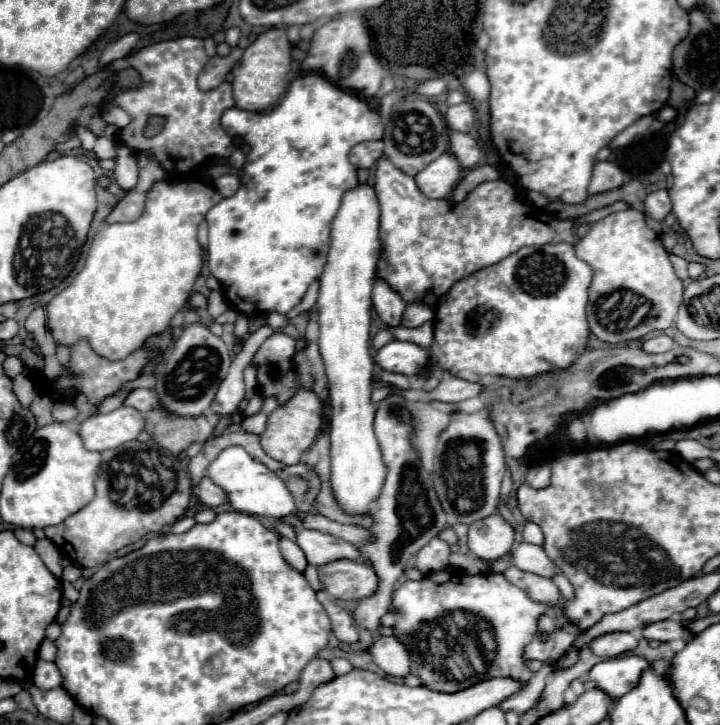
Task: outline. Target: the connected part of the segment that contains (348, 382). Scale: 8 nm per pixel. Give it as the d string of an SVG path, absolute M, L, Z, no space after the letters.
M362 183L348 189L342 205L332 221L330 253L320 277L318 295L318 323L320 323L320 353L326 367L330 387L330 457L332 475L330 483L338 505L346 513L368 513L368 503L380 495L386 479L386 465L378 439L374 435L376 403L372 403L372 357L370 357L370 309L372 309L372 283L376 263L380 257L380 205L376 189Z

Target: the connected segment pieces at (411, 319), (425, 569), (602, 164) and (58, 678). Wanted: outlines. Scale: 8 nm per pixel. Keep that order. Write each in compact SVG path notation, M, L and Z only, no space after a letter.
M412 303L406 307L404 317L402 317L402 325L404 327L420 327L422 323L434 319L432 309L428 309L424 303Z
M436 537L418 551L416 569L420 569L424 575L430 575L434 571L444 571L448 569L448 557L450 557L448 543Z
M598 161L592 171L592 179L588 185L588 195L612 191L624 183L624 171L610 161Z
M38 661L36 663L36 671L34 671L34 683L40 687L40 689L54 689L54 687L64 687L64 679L58 671L58 667L54 663L48 663L48 661Z

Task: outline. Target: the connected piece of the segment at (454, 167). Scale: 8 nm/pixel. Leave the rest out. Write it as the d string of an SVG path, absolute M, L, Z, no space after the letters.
M444 153L424 171L420 171L414 179L420 191L424 191L424 195L428 195L430 199L446 199L452 195L454 187L462 179L462 167L456 155Z

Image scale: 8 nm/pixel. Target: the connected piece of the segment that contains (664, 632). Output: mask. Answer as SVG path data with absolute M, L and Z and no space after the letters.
M666 619L660 623L650 623L648 627L642 629L642 637L648 641L652 641L652 639L658 639L658 641L684 639L684 641L690 641L692 639L692 635L678 621L672 621L672 619Z

